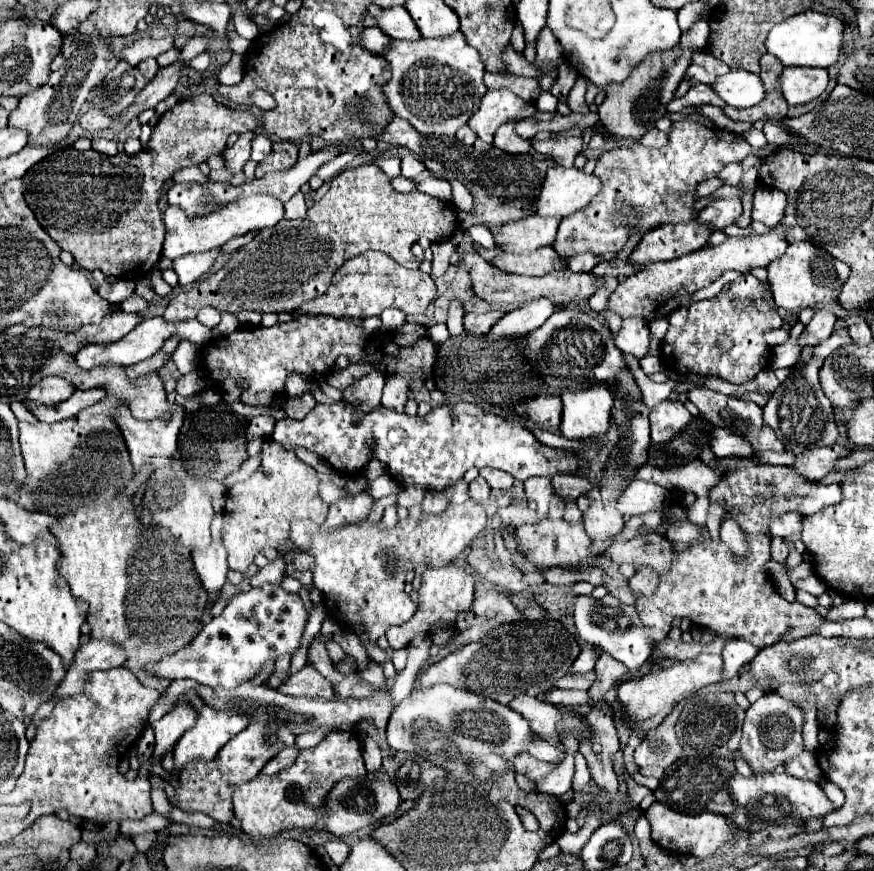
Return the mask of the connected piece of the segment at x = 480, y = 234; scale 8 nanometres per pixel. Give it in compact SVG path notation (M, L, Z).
M472 226L468 228L468 234L474 240L474 244L480 244L484 248L494 248L494 236L486 226Z

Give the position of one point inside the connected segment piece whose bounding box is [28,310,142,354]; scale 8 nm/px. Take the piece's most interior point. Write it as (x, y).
(115, 324)

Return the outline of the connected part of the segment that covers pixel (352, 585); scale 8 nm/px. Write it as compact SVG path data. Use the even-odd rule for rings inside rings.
M466 500L464 504L450 504L440 514L422 512L416 518L408 516L406 520L398 522L394 528L386 528L382 522L362 520L358 524L344 524L334 532L322 532L320 524L314 524L310 520L294 520L290 524L288 540L294 544L298 552L306 552L314 558L314 566L312 566L314 586L324 594L326 612L334 616L334 620L340 626L358 634L360 640L376 642L380 636L386 634L390 626L410 620L416 612L416 604L404 592L406 574L420 564L442 566L452 562L456 556L460 556L460 552L464 552L464 548L470 546L470 542L484 530L484 526L486 526L484 506L474 500Z

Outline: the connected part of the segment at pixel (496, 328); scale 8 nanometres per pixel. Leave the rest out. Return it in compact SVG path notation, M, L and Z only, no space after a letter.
M534 300L522 308L516 308L512 312L508 312L498 324L492 326L492 330L488 332L488 338L514 338L514 336L522 336L528 334L536 328L540 328L550 314L556 312L556 304L552 304L552 300Z

